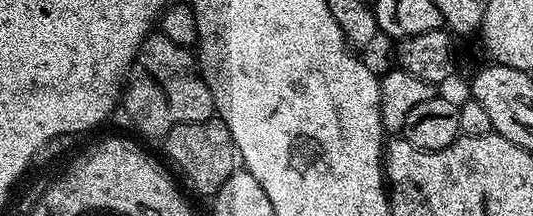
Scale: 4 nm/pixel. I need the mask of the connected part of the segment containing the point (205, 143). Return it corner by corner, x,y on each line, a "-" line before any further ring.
220,119
192,121
189,125
176,125
163,138
165,153
169,161
181,172
181,177
197,193
215,195
231,175
242,168
239,147
235,147
235,139
231,139
231,131

